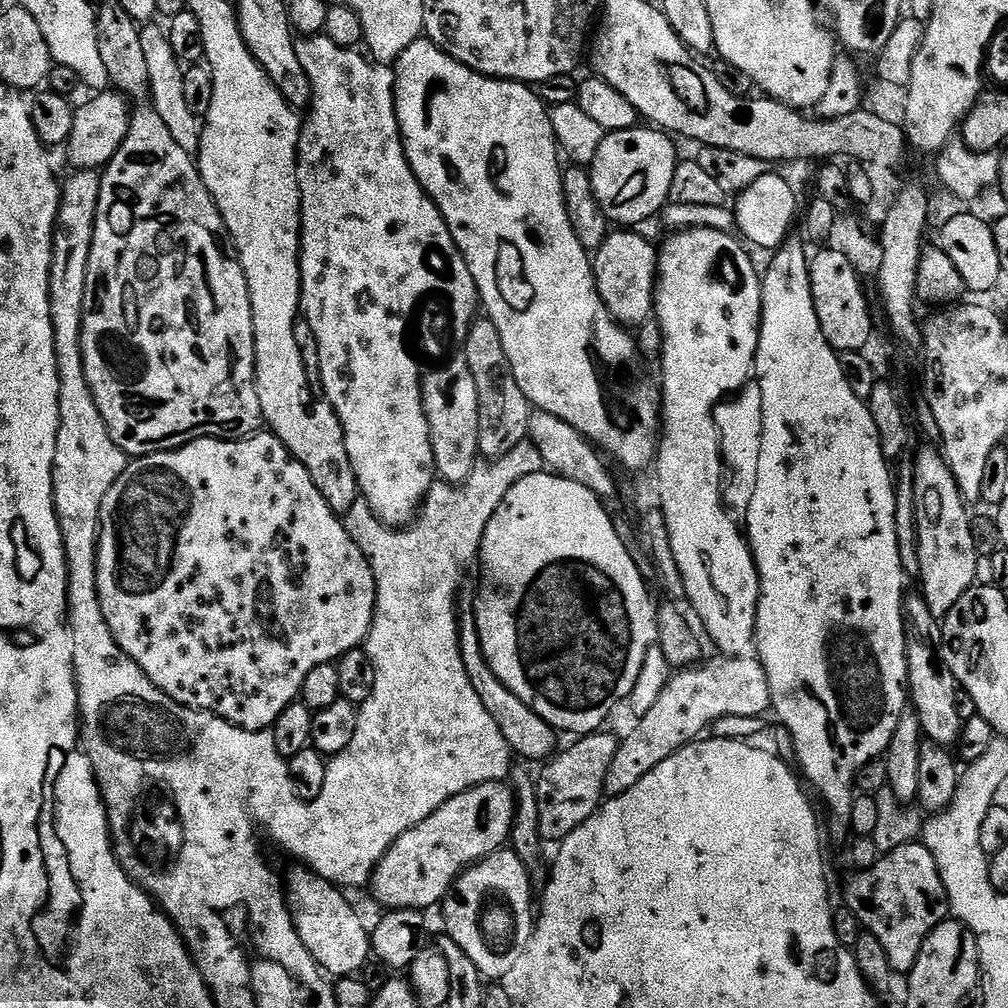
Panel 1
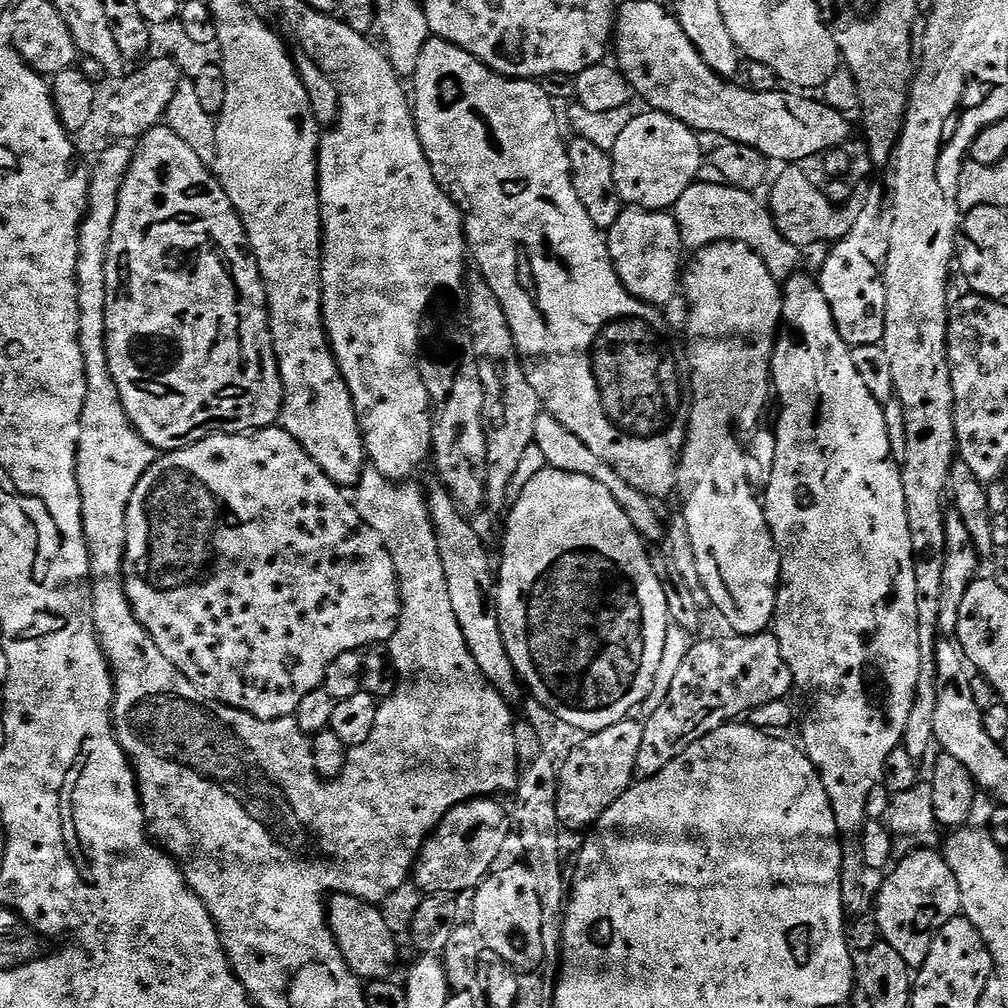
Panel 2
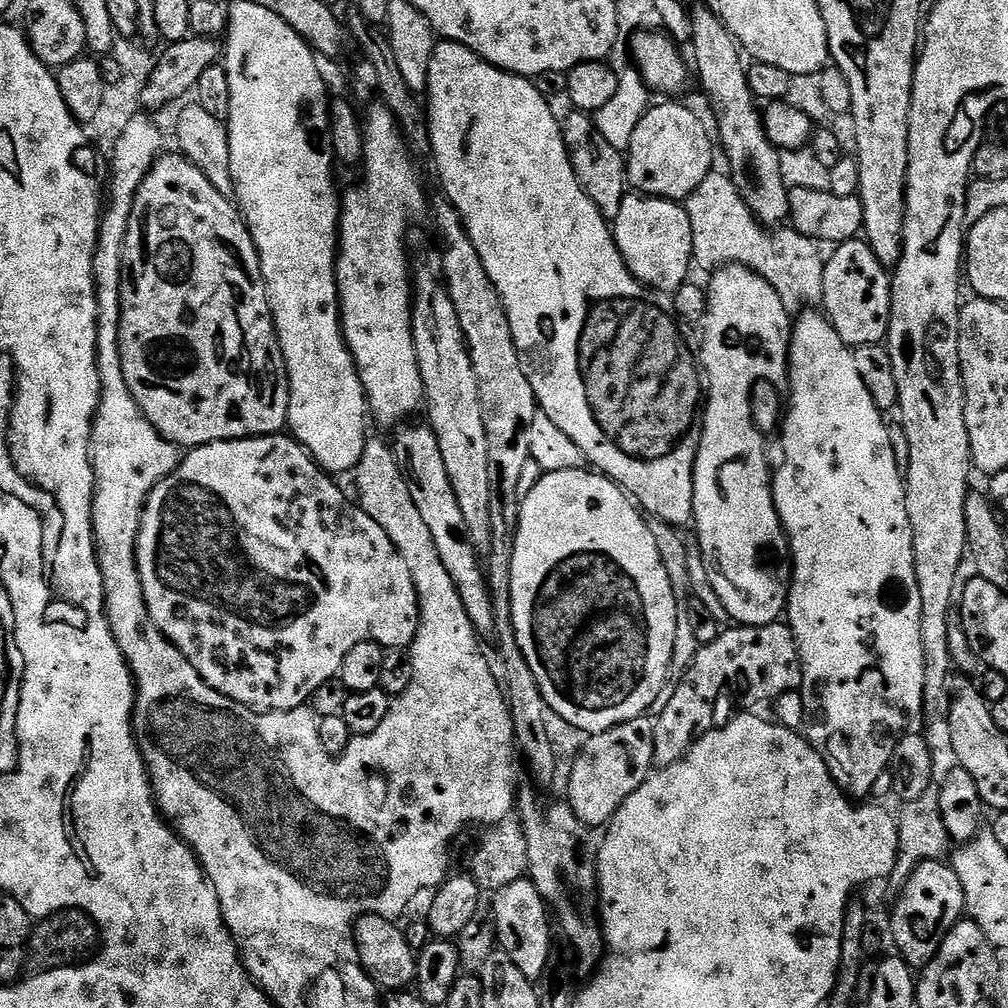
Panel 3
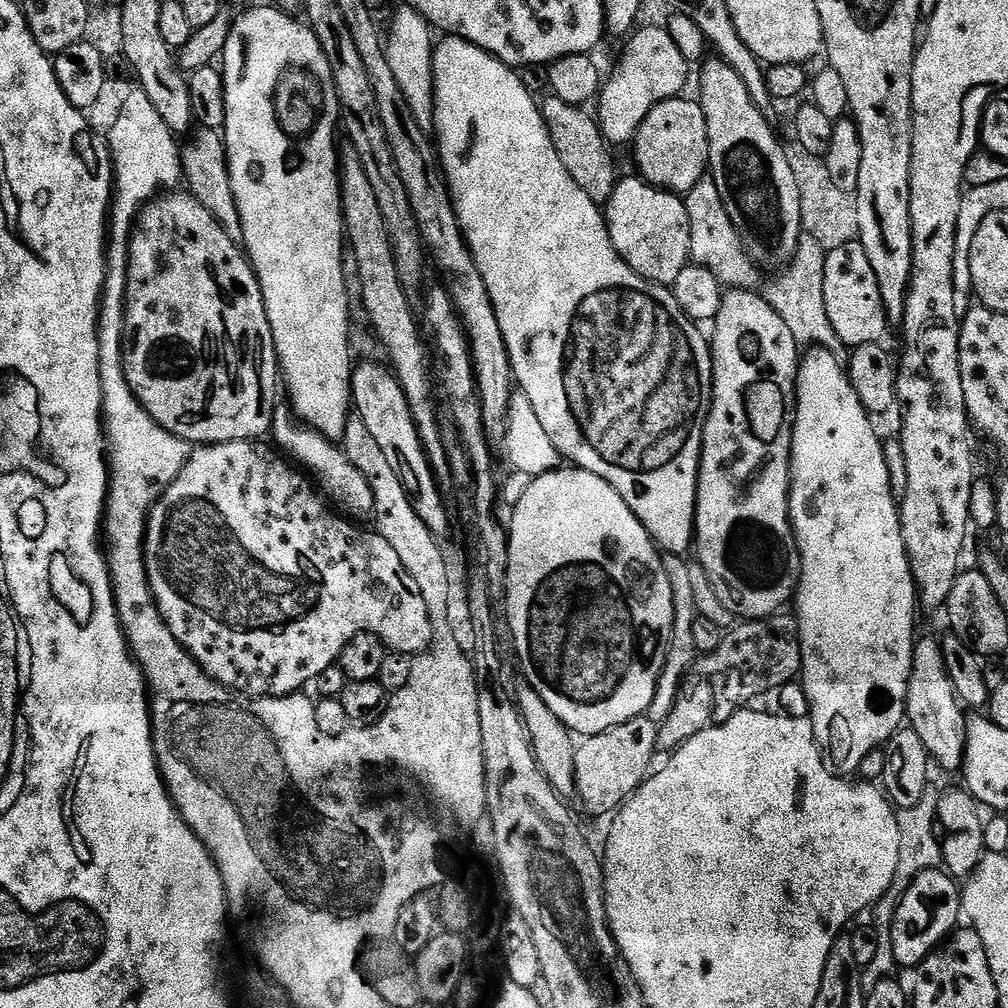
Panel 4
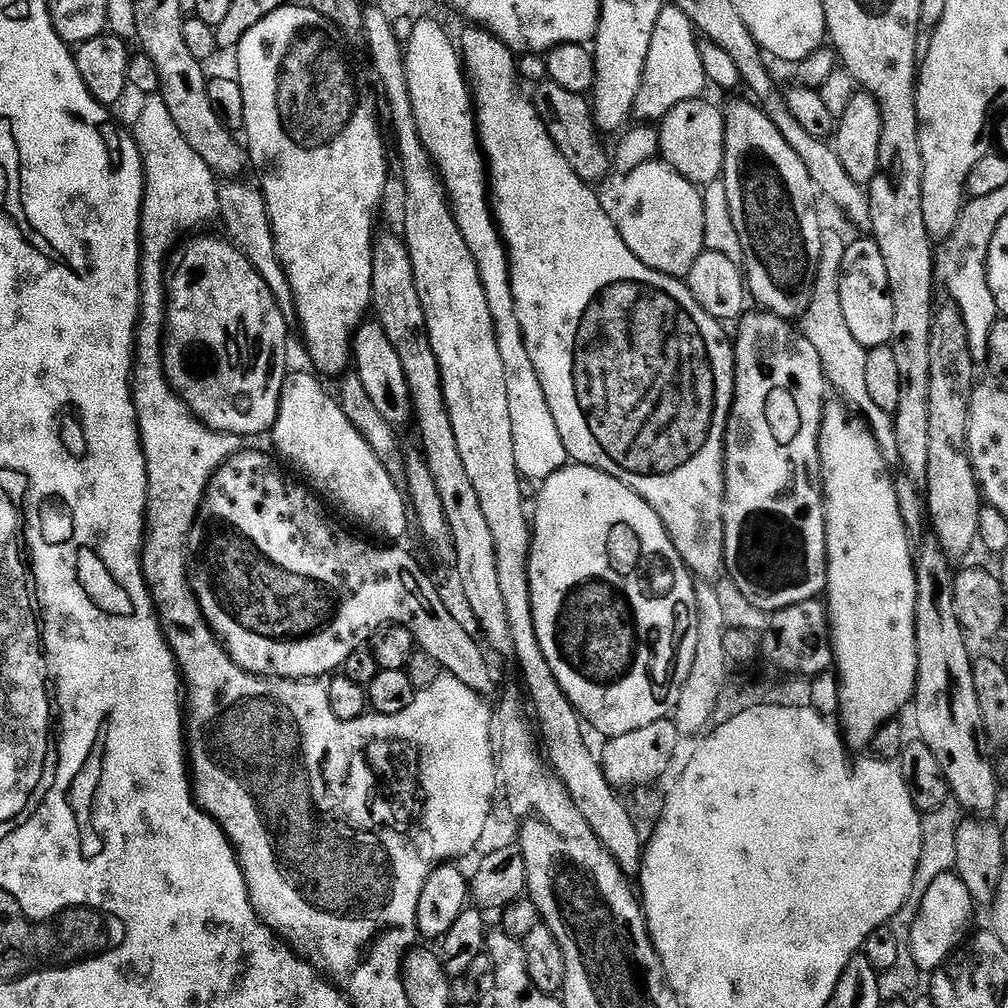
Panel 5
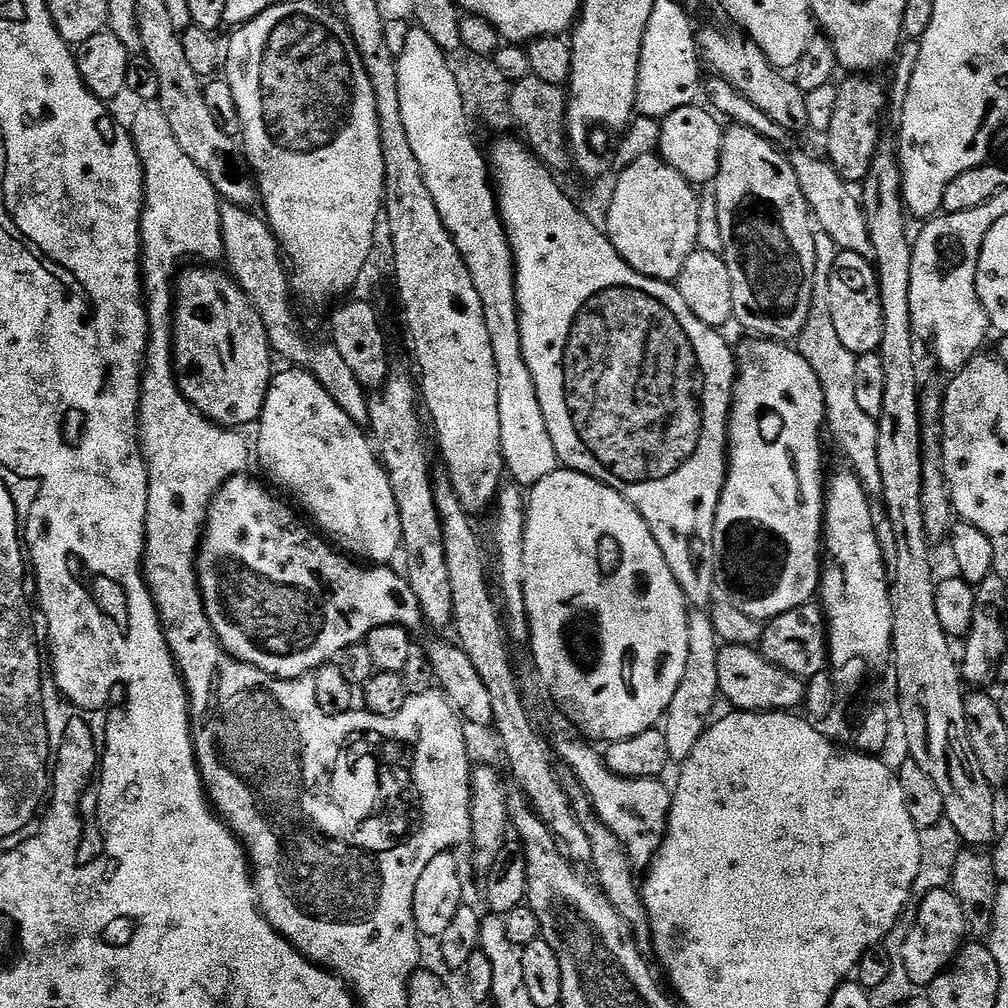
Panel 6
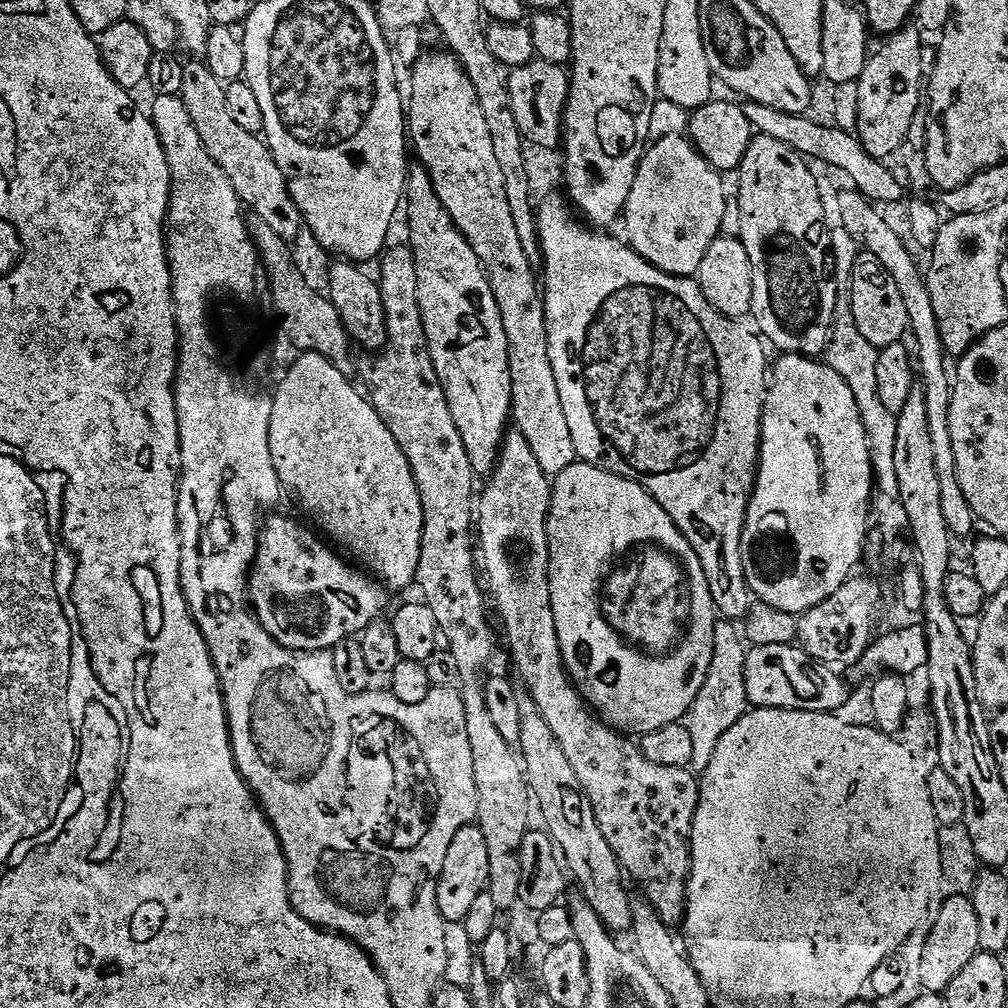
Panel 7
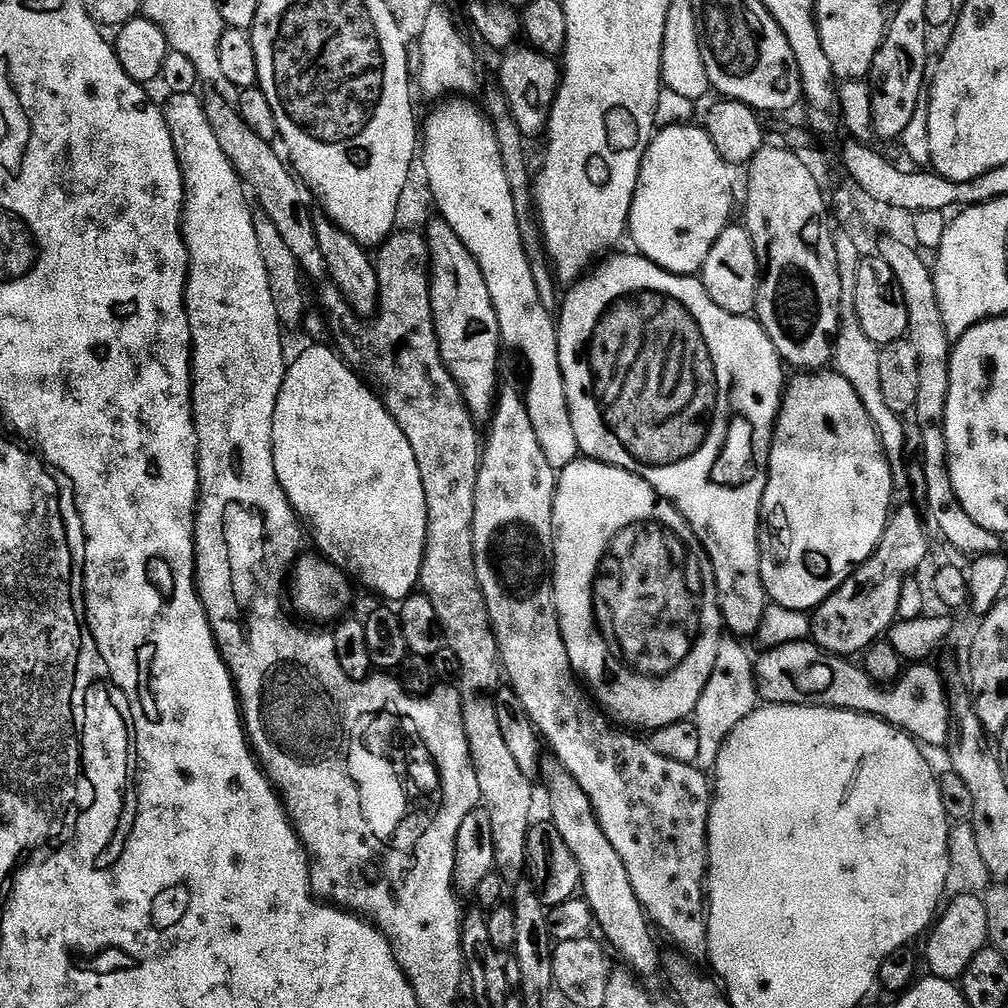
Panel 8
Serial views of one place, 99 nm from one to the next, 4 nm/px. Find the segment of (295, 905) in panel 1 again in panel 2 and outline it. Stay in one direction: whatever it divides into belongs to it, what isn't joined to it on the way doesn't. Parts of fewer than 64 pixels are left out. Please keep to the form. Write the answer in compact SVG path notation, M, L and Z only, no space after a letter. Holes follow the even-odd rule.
M343 894L333 895L326 904L328 928L332 931L338 950L352 973L364 982L389 979L398 958L396 936L380 911L377 905L367 904L357 896Z

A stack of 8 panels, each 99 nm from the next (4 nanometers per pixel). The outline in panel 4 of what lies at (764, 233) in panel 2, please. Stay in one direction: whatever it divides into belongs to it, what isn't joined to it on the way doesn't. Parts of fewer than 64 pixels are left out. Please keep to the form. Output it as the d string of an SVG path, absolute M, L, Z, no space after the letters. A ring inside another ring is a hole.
M705 178L687 193L686 203L692 220L693 263L710 269L725 287L743 291L755 289L760 280L757 272L759 269L751 259L745 239L743 242L734 224L736 220L727 204L723 189L720 190L716 181ZM809 236L803 237L798 251L796 251L796 256L789 267L790 274L786 275L777 286L778 294L769 295L768 300L775 307L777 314L789 326L797 343L804 346L824 347L840 356L845 353L846 346L837 338L826 309L826 256L827 251L816 239Z

